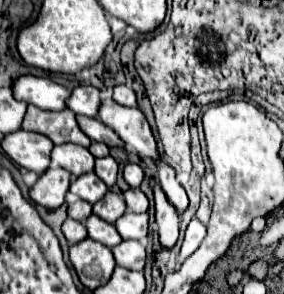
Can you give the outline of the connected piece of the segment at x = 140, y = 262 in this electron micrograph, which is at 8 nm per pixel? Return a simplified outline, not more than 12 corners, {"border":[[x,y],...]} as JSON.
{"border":[[136,240],[110,248],[118,266],[142,270],[146,250]]}

